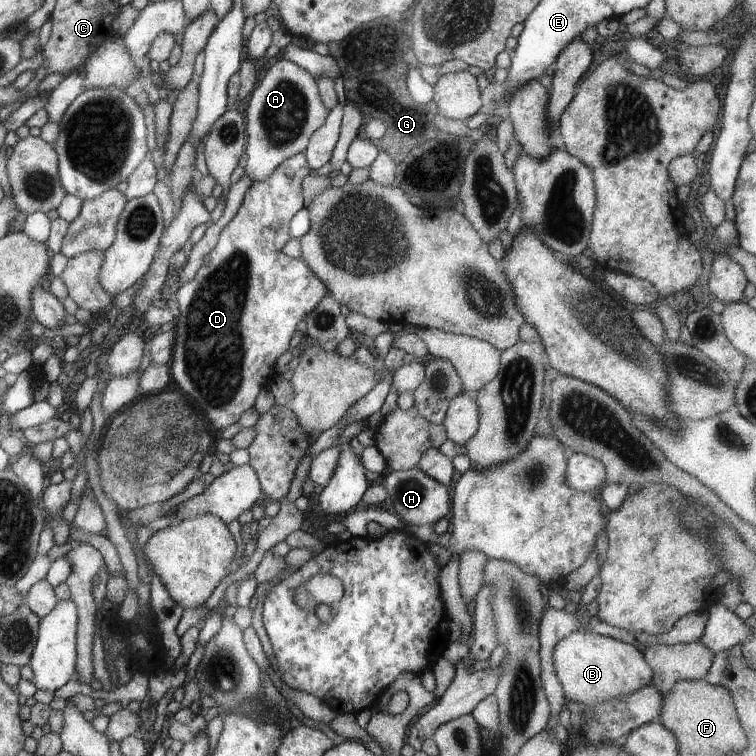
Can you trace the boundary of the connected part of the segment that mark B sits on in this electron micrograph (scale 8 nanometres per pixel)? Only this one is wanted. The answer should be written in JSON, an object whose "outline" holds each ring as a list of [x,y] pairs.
{"outline":[[[582,629],[557,640],[551,650],[551,660],[564,698],[585,707],[594,703],[598,705],[613,696],[631,694],[651,683],[651,668],[637,648]]]}

